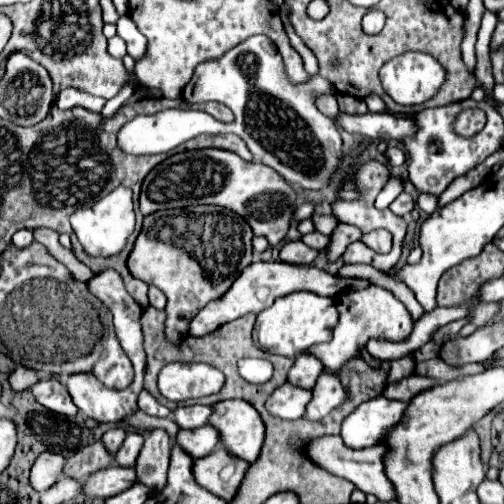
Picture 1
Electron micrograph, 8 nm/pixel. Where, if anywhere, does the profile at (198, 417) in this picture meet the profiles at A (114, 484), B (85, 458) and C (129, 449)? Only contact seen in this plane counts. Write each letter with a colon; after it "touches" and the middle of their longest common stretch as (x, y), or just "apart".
A: apart
B: apart
C: apart

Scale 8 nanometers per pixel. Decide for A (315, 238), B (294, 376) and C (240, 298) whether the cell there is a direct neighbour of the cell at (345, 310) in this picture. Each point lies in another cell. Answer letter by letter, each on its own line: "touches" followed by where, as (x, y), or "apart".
A: apart
B: touches (315, 357)
C: touches (352, 288)

